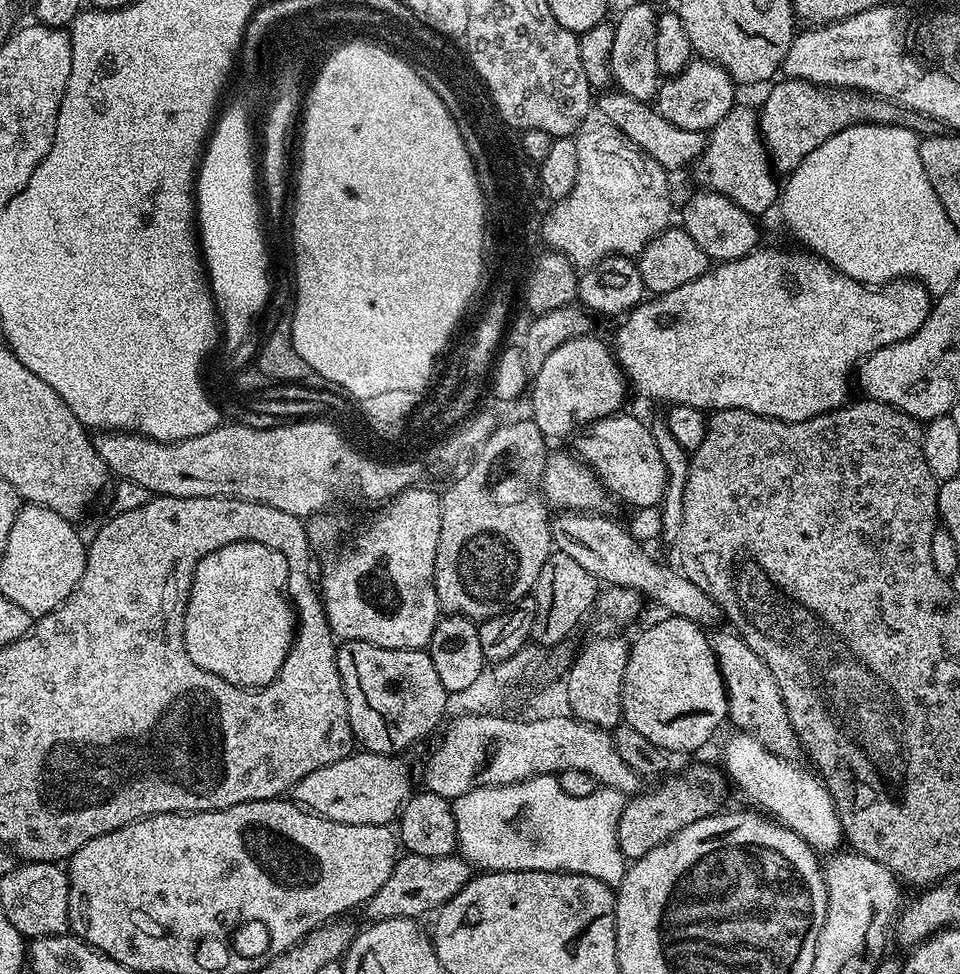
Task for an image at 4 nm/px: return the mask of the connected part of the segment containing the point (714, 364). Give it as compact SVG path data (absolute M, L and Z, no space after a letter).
M757 247L756 251L737 260L725 260L709 267L708 271L674 290L662 292L645 299L623 317L624 325L616 332L614 355L620 365L627 383L632 384L644 396L652 400L669 400L672 406L683 406L697 410L719 410L737 408L750 414L758 414L786 422L802 422L823 412L841 407L849 399L848 375L872 352L904 340L915 334L928 320L930 293L919 280L901 278L889 280L883 286L868 287L840 275L837 268L831 268L821 256L807 250L787 252L784 248Z

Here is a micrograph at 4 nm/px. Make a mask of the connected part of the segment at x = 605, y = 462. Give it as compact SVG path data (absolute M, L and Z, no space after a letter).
M613 414L581 427L571 437L571 451L598 475L604 488L618 499L632 504L633 509L655 508L664 497L668 475L662 454L654 446L652 429L636 416Z

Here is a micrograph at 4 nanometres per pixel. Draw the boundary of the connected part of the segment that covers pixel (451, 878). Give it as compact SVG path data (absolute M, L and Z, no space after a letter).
M404 854L397 859L392 873L386 883L383 884L369 900L362 905L365 921L389 920L390 918L421 918L429 912L435 913L450 898L456 896L458 890L462 890L474 875L473 865L459 855L439 856L438 858L426 858Z

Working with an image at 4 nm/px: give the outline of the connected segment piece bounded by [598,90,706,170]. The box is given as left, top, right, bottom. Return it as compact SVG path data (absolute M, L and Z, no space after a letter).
M608 90L601 96L604 96L598 100L598 112L600 108L601 114L604 115L601 117L613 128L619 129L631 144L635 144L645 156L649 156L665 170L684 168L687 164L688 167L695 165L697 158L704 152L705 133L682 130L674 126L674 122L662 118L662 114L656 111L651 103L628 96L619 90Z

